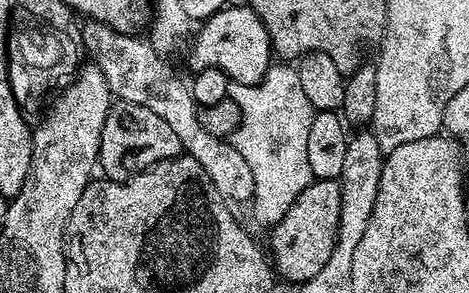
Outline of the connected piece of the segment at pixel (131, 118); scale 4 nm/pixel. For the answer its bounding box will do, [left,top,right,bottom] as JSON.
[99,101,182,182]

